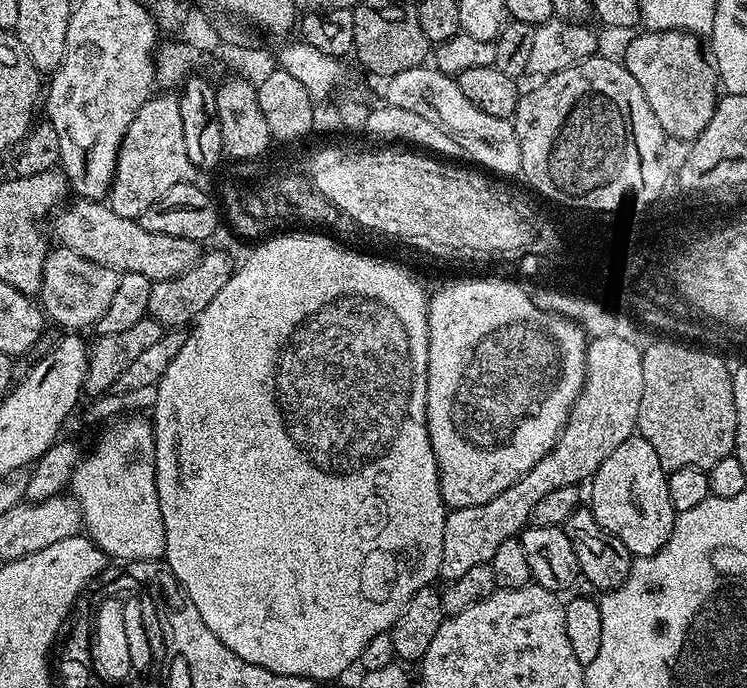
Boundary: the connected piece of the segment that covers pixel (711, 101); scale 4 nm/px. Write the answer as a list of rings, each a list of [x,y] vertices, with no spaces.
[[[678,30],[641,33],[624,48],[624,68],[630,70],[638,86],[642,86],[642,94],[646,94],[646,102],[650,102],[650,110],[654,110],[654,118],[658,118],[665,137],[672,139],[673,136],[683,142],[696,140],[698,134],[706,130],[718,99],[716,69],[705,49],[704,52],[700,49],[701,37]]]

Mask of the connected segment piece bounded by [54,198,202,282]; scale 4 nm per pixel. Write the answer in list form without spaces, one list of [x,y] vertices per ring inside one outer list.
[[[83,198],[77,201],[69,203],[56,214],[54,234],[63,247],[72,249],[99,265],[114,268],[119,273],[143,274],[158,282],[192,269],[202,255],[197,241],[148,231],[137,219],[122,218],[103,201]]]

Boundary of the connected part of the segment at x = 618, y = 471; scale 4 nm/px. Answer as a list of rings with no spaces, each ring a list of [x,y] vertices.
[[[633,434],[598,466],[590,481],[592,501],[590,507],[598,526],[602,526],[633,557],[649,556],[658,551],[670,538],[678,513],[670,502],[668,478],[654,446],[638,434]]]

